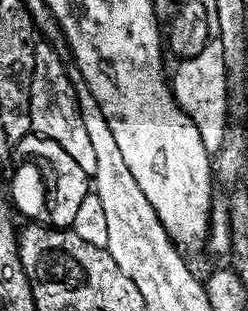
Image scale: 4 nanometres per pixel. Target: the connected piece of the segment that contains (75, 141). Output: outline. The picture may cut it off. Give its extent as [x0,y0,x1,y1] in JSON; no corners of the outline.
[30,42,94,178]

